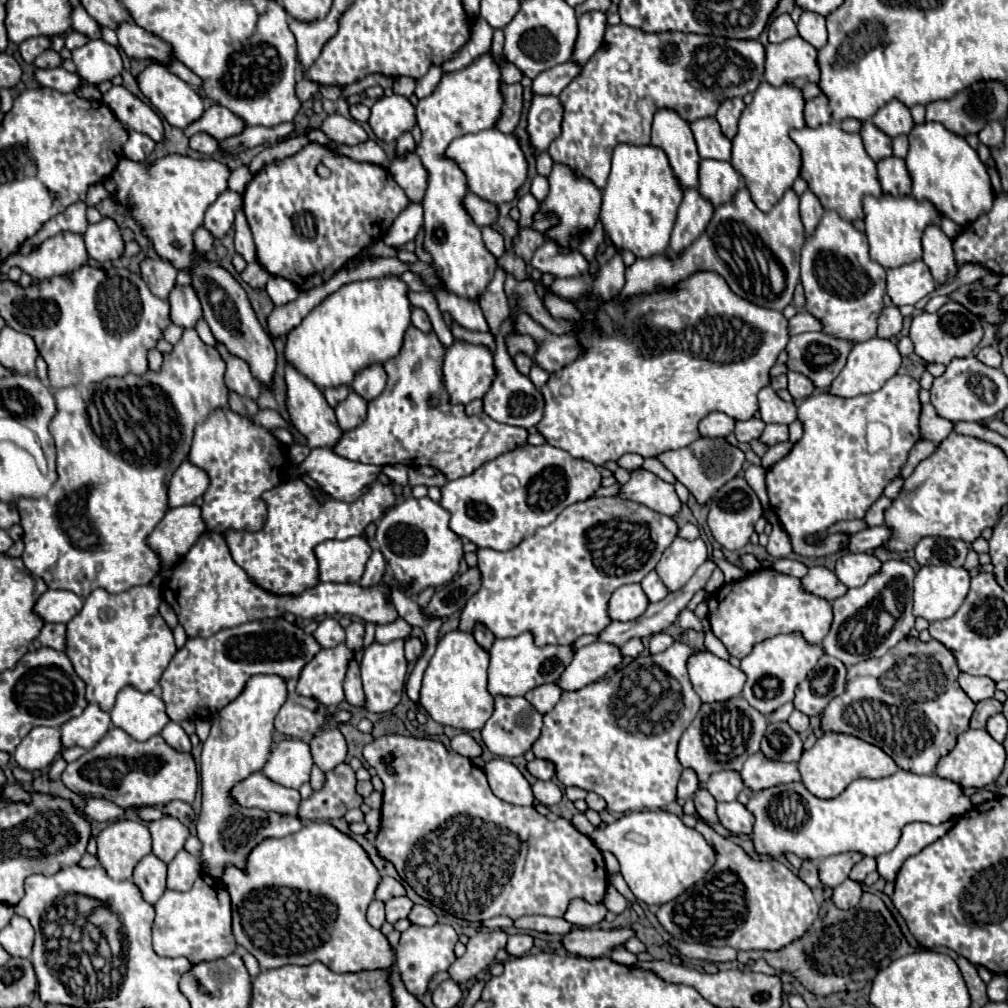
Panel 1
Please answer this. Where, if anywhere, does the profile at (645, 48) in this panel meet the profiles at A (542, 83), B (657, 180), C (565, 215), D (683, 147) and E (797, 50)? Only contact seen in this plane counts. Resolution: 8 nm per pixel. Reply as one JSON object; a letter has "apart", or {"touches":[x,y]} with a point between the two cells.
{"A":{"touches":[571,80]},"B":{"touches":[612,153]},"C":{"touches":[580,176]},"D":{"touches":[668,108]},"E":{"touches":[764,63]}}

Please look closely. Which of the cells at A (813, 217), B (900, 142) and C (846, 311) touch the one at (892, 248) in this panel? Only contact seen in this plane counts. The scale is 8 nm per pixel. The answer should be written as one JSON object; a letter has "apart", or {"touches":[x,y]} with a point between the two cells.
{"A":"apart","B":"apart","C":{"touches":[870,255]}}

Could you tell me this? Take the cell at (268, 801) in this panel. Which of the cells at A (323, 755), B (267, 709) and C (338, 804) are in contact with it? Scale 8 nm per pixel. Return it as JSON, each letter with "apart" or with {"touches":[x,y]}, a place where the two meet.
{"A":"apart","B":{"touches":[255,807]},"C":{"touches":[298,807]}}

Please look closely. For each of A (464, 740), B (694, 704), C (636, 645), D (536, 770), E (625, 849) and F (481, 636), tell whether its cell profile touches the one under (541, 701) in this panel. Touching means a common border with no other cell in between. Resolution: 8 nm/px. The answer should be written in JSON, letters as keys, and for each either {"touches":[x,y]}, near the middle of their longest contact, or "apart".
{"A":"apart","B":{"touches":[555,704]},"C":"apart","D":"apart","E":"apart","F":"apart"}

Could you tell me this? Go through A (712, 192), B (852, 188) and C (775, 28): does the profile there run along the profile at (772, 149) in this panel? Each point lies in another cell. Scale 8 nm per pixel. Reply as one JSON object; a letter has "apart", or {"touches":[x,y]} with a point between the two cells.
{"A":{"touches":[736,171]},"B":{"touches":[797,145]},"C":"apart"}

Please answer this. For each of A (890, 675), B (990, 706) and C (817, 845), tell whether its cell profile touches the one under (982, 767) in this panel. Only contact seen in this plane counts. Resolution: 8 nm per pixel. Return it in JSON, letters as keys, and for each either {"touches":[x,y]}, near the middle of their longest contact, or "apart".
{"A":{"touches":[951,750]},"B":{"touches":[977,728]},"C":{"touches":[949,779]}}

